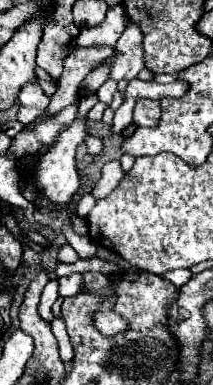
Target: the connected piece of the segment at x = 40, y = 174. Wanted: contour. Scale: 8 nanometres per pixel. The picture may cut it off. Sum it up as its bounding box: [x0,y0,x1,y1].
[36,96,98,204]

